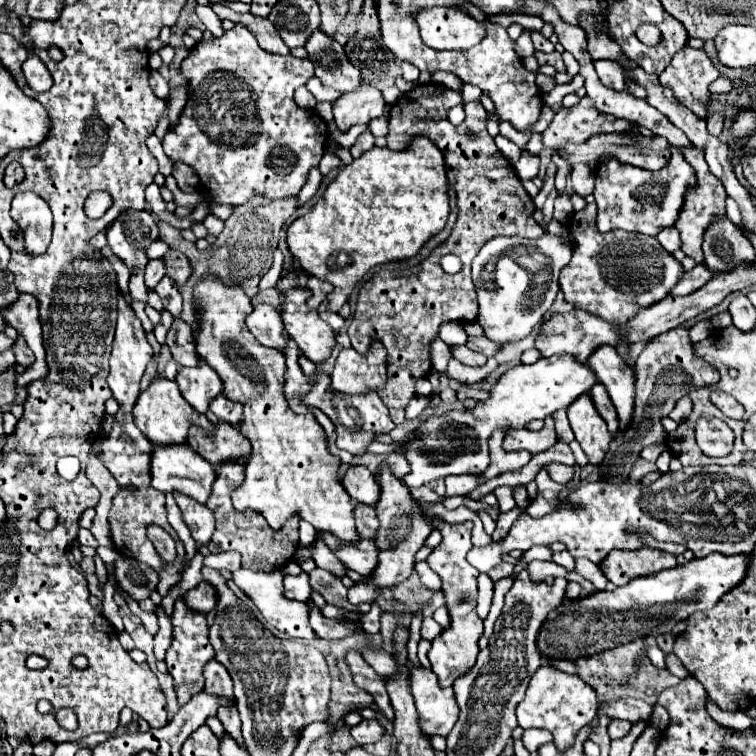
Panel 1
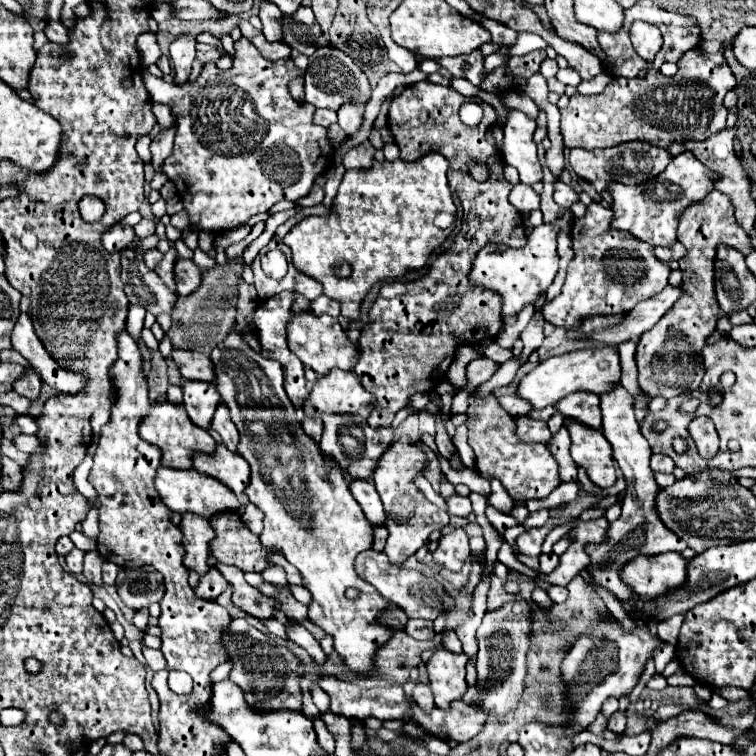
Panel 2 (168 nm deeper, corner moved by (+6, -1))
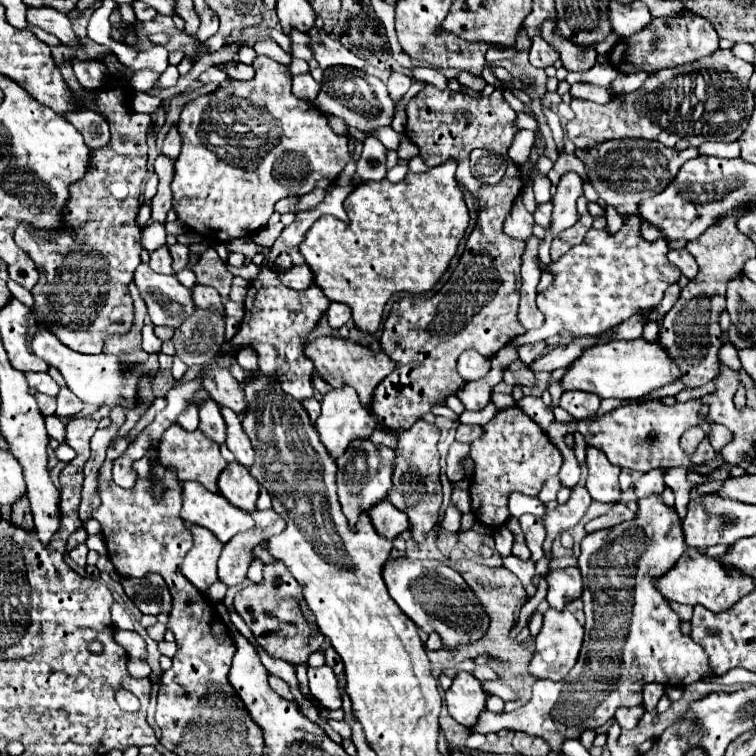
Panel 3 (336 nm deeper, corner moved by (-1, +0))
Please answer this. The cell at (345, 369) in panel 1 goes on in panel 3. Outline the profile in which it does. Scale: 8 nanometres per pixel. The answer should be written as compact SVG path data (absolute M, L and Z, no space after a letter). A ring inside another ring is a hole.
M352 387L328 391L322 397L322 413L314 421L314 429L318 431L320 441L324 443L324 447L328 449L332 459L338 459L340 455L344 455L354 439L370 439L374 427L376 427L376 419L372 417L372 413L368 409L364 409L360 405L360 399L356 397Z

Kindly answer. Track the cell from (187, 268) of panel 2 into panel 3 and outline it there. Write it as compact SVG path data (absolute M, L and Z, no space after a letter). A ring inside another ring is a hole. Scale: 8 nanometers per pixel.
M196 285L196 287L192 289L192 297L194 297L194 301L196 301L196 307L224 313L224 301L222 301L222 297L220 297L214 289L208 289L208 287L204 287L204 285L202 285L202 287Z

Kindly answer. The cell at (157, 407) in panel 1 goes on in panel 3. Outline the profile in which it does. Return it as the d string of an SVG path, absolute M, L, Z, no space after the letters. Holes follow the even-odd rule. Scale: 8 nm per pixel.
M178 423L172 425L160 439L158 459L160 459L162 467L176 471L176 477L178 477L180 483L184 483L184 481L198 481L204 487L208 487L212 493L220 493L220 489L218 489L218 475L224 471L224 467L228 463L220 455L220 447L212 445L212 441L208 441L208 437L204 437L200 431L188 433Z

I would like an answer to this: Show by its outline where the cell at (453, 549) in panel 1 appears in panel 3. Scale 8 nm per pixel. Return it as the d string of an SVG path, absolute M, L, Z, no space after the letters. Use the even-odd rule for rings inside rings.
M458 673L452 687L446 691L446 705L450 715L464 725L466 729L474 727L478 715L486 707L486 693L480 687L480 681L470 673Z

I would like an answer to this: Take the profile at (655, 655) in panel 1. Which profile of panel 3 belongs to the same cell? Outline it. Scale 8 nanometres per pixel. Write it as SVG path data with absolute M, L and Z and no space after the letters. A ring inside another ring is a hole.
M648 683L644 687L644 709L654 711L656 703L660 701L662 695L664 695L664 685L662 683Z

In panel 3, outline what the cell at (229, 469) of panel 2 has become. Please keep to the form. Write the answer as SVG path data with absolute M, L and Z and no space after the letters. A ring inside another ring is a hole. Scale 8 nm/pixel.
M230 463L218 479L220 493L238 509L252 513L256 511L256 499L260 495L258 481L240 463Z

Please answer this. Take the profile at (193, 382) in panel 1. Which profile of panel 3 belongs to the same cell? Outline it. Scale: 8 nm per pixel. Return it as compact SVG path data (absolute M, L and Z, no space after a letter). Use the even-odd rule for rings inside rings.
M214 401L200 405L200 431L216 445L224 445L226 441L226 425L220 415L220 407Z

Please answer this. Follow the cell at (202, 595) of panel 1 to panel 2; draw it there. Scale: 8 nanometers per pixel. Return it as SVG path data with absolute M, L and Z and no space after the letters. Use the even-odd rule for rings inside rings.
M211 566L209 572L199 578L195 594L203 600L215 600L225 588L227 588L227 580L221 576L221 572L215 566Z

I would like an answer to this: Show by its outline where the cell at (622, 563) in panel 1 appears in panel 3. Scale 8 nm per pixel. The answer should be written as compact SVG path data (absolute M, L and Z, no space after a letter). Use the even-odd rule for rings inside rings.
M688 547L678 563L658 579L658 591L668 599L676 603L686 603L686 605L704 605L712 613L722 613L728 611L740 597L746 593L754 591L754 577L748 577L744 573L732 571L728 573L724 565L716 557L708 557L698 549Z

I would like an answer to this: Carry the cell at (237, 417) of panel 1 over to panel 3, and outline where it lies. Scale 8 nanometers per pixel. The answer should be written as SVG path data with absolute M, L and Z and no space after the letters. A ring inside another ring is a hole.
M220 409L222 411L222 417L226 421L226 427L228 427L228 439L226 439L226 447L236 455L236 461L240 465L244 465L246 469L250 469L254 465L254 449L250 445L250 439L248 435L244 433L242 425L240 425L240 419L236 417L236 413L232 413L230 409Z

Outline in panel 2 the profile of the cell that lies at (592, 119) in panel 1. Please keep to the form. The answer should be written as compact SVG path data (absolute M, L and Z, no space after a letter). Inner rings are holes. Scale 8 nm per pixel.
M689 50L679 58L679 72L675 76L663 76L659 70L649 70L645 78L613 78L611 84L601 94L581 96L573 94L569 106L561 110L561 136L567 148L609 148L631 140L649 142L653 146L667 148L671 142L685 140L705 140L711 134L725 128L727 110L723 108L723 98L727 90L735 86L735 76L725 64L723 54L699 54L697 50Z

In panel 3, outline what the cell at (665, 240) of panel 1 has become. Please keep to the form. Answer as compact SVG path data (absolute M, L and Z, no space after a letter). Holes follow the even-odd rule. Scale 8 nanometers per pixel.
M686 249L670 251L670 253L668 253L668 259L682 271L684 277L688 277L688 279L694 279L694 277L696 277L696 273L698 273L698 265L696 265L694 257L692 257Z

